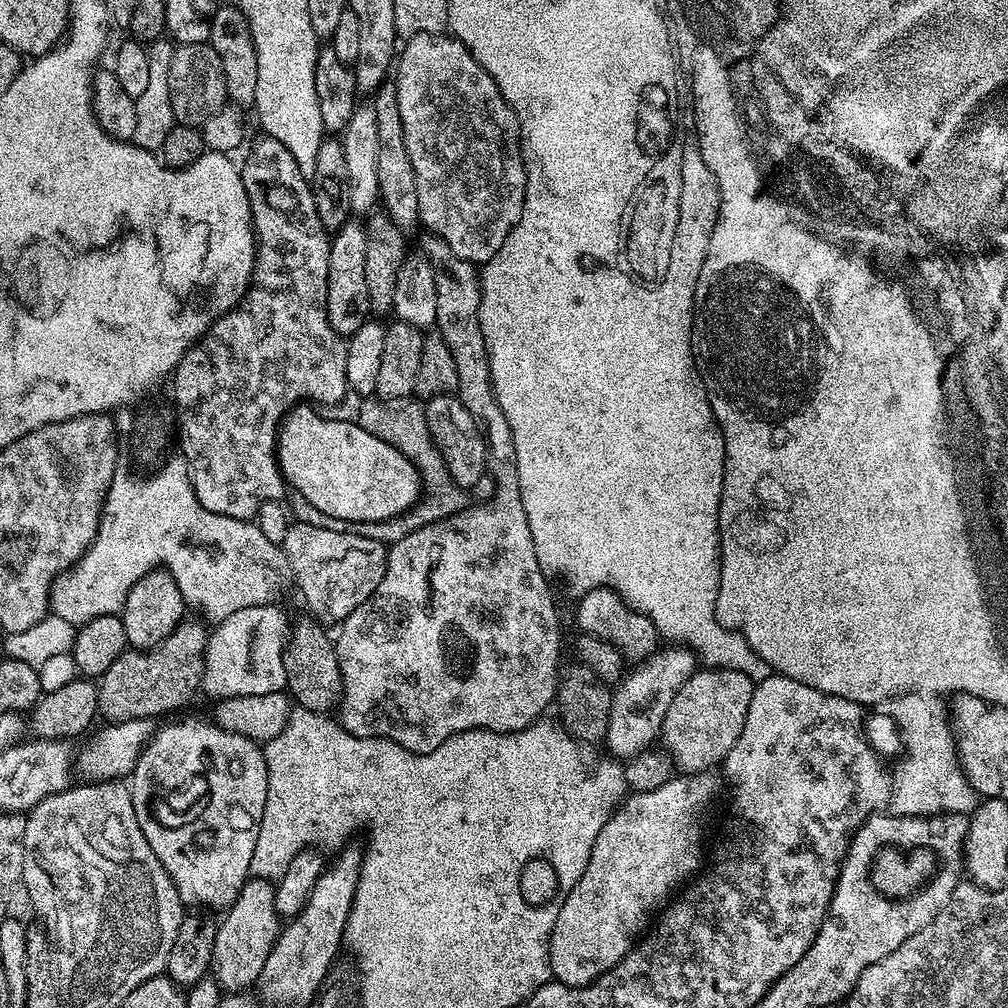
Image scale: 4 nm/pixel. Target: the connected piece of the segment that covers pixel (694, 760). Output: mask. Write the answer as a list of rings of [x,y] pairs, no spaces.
[[[708,668],[697,670],[674,694],[670,710],[660,727],[663,747],[681,773],[704,774],[719,765],[730,754],[732,747],[746,726],[754,682],[738,670]]]

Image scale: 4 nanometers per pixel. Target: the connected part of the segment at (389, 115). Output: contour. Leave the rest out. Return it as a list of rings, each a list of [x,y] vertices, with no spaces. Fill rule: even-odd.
[[[385,82],[374,93],[374,107],[378,114],[378,182],[383,211],[388,213],[394,226],[406,234],[421,227],[418,210],[418,182],[414,178],[414,165],[406,152],[406,138],[402,134],[402,114],[398,114],[398,94],[395,83]],[[376,99],[376,100],[375,100]]]

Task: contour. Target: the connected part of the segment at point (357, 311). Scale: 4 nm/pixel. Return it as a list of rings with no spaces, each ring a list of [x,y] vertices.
[[[345,222],[335,229],[330,240],[330,270],[328,271],[328,317],[330,326],[339,336],[353,336],[370,319],[370,294],[366,290],[366,230],[364,224]]]

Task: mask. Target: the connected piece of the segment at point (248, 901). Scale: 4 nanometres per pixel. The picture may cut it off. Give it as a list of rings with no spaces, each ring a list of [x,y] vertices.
[[[245,880],[240,896],[223,913],[224,921],[217,923],[210,976],[225,993],[243,993],[259,981],[262,966],[266,966],[266,958],[270,958],[270,950],[282,927],[282,918],[274,910],[275,893],[271,880]]]

